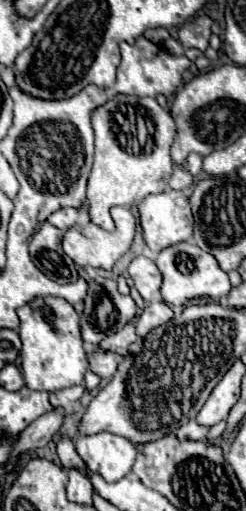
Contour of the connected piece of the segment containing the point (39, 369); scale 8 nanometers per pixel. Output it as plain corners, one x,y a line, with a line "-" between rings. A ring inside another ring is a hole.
34,297
28,305
18,309
20,317
20,339
22,339
22,375
26,387
34,391
58,391
64,387
84,383
84,373
88,369
88,357
84,351
84,341
80,333
78,311
62,297

